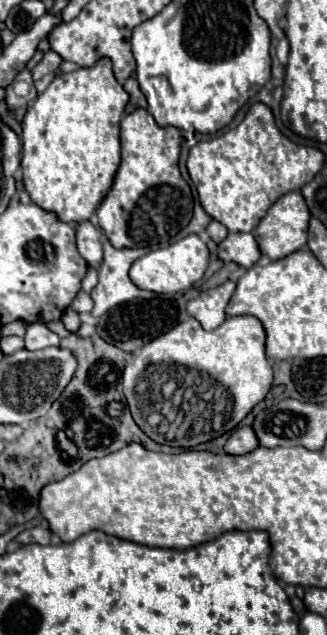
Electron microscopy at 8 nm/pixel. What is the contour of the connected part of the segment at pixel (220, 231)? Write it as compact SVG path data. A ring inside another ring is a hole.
M211 221L209 223L209 227L207 227L207 235L215 241L215 243L221 243L225 237L227 237L227 227L223 225L223 223L219 223L219 221Z

